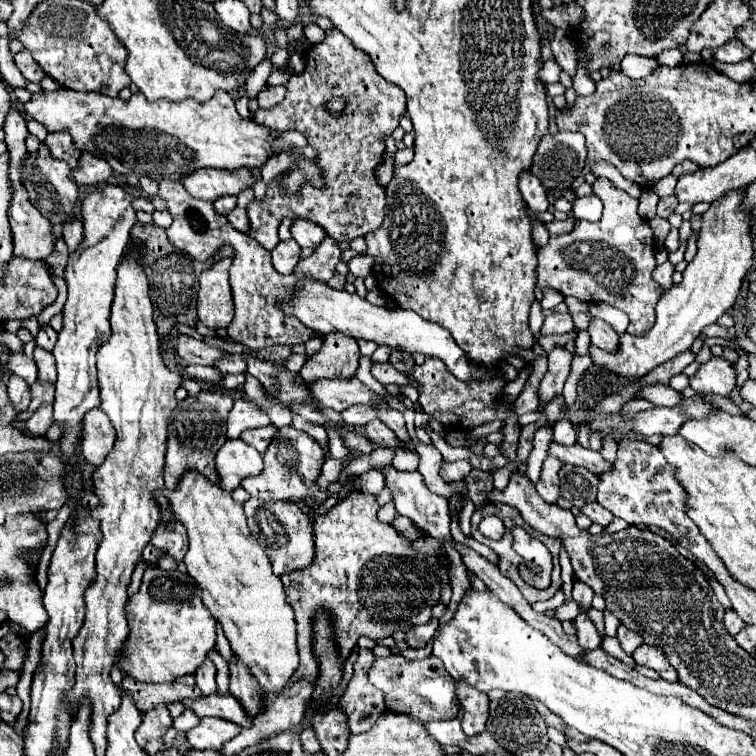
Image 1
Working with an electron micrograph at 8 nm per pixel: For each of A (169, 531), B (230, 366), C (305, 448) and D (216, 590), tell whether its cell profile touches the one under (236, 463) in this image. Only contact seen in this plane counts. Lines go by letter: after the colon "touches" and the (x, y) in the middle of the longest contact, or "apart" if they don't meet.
A: apart
B: apart
C: touches (256, 474)
D: touches (224, 489)

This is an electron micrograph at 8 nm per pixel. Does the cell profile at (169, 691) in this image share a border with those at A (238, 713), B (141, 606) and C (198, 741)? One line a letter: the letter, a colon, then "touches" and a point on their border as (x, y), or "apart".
A: touches (192, 699)
B: touches (150, 682)
C: apart

